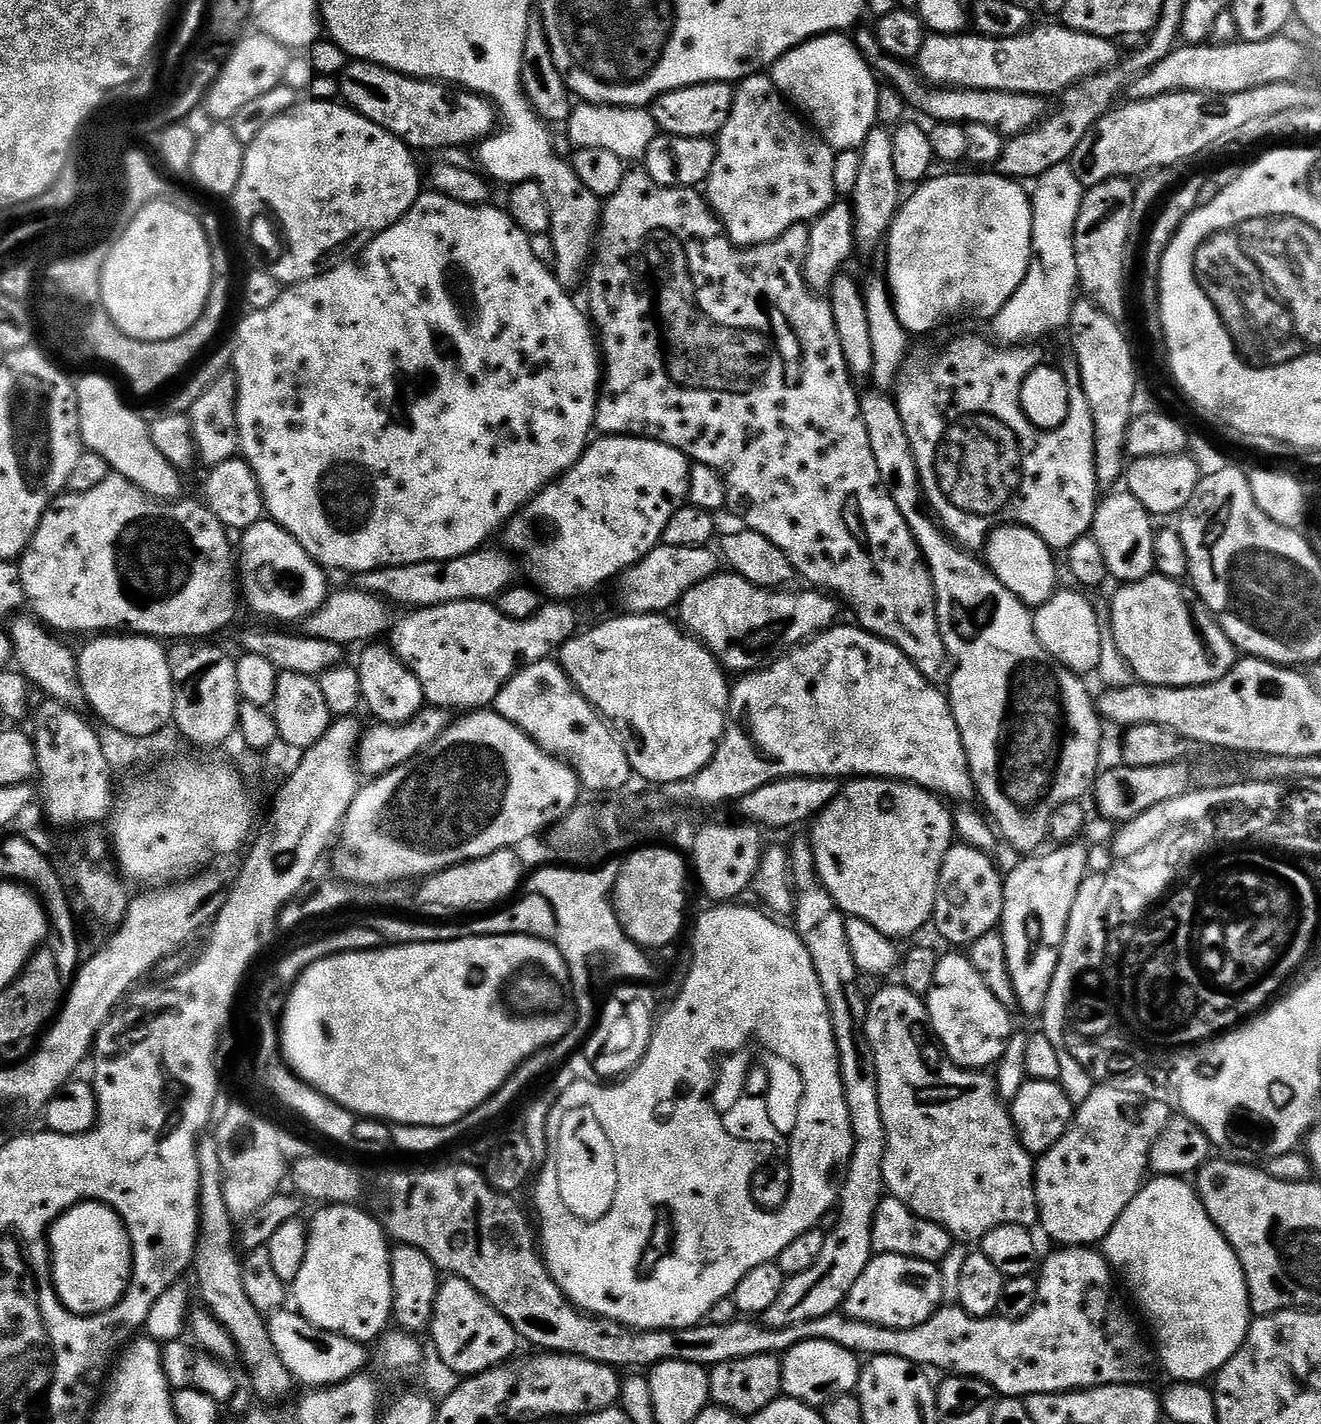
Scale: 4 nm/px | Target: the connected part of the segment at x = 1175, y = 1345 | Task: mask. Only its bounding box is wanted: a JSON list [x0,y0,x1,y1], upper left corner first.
[1102,1175,1254,1381]

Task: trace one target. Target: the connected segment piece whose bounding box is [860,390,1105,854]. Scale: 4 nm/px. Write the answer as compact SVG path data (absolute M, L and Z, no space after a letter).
M880 390L875 391L876 392L868 392L866 394L863 393L863 395L860 396L860 417L862 418L862 422L866 424L866 434L870 434L870 450L874 450L874 462L878 462L878 474L882 478L885 488L891 492L894 502L902 514L902 518L906 518L906 522L910 526L910 530L916 539L916 545L920 548L920 553L922 553L924 560L928 563L928 569L932 575L932 585L936 591L938 626L942 634L942 642L946 642L949 661L954 665L950 672L950 679L946 684L946 695L949 704L952 706L954 722L958 722L958 730L962 734L962 742L964 743L966 758L968 759L968 765L972 771L972 777L976 783L976 791L979 799L981 801L984 799L985 806L983 805L983 807L986 809L991 823L998 829L1003 843L1005 840L1014 851L1024 852L1020 854L1039 853L1041 849L1045 847L1044 839L1046 841L1049 839L1050 833L1048 827L1050 826L1050 818L1052 815L1058 811L1063 804L1075 804L1083 801L1085 799L1083 796L1086 795L1087 792L1089 795L1090 789L1095 785L1097 775L1101 771L1100 747L1104 744L1105 725L1101 721L1097 701L1094 699L1094 696L1088 693L1088 688L1084 685L1085 677L1071 672L1069 668L1059 664L1059 662L1044 649L1042 642L1038 642L1036 631L1032 625L1033 613L1030 611L1028 605L1023 604L1014 594L1010 594L1010 590L1006 590L1006 586L1002 586L1000 579L988 569L987 563L985 563L981 557L980 560L976 557L979 555L973 554L967 548L960 547L926 511L924 505L924 487L920 484L920 475L918 474L918 466L914 462L910 438L906 436L906 426L902 426L902 414L898 414L895 399L893 399L891 395L885 394Z

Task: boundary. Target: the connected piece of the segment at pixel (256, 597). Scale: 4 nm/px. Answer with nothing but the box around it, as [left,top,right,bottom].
[238,518,330,625]

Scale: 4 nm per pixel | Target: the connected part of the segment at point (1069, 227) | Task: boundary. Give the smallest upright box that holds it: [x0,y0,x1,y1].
[990,164,1086,346]

